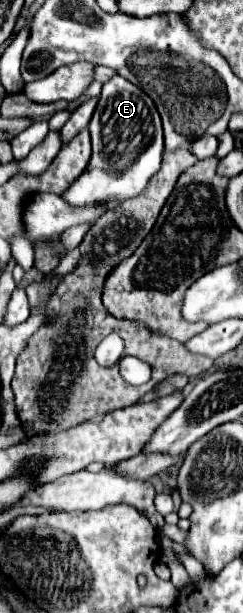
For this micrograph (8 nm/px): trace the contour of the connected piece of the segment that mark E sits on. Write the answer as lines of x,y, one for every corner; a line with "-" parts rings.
113,76
103,84
97,110
89,122
93,156
87,172
63,194
71,206
85,206
107,200
127,200
137,196
159,170
163,156
163,128
153,100
129,80

